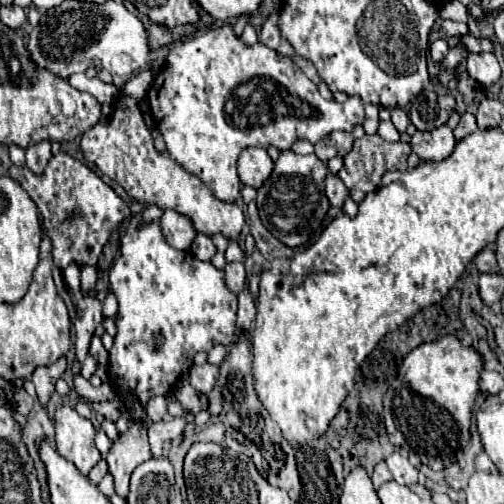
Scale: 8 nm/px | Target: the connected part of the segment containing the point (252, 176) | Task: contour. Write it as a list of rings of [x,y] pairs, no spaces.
[[[247,147],[239,155],[237,169],[243,185],[259,189],[273,171],[273,159],[263,147]]]

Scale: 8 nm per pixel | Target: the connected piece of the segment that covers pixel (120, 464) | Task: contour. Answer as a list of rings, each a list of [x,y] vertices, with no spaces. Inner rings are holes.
[[[133,423],[125,433],[111,441],[111,449],[103,453],[103,457],[115,479],[117,495],[125,499],[129,495],[129,479],[133,469],[151,457],[147,429]]]

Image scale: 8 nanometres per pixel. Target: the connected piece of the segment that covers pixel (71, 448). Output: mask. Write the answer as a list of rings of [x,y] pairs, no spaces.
[[[61,405],[55,411],[55,441],[57,451],[87,475],[101,459],[95,443],[95,427],[89,419],[81,417],[71,405]]]

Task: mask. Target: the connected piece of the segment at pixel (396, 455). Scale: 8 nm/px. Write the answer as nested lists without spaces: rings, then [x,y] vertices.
[[[407,443],[398,451],[394,451],[385,459],[391,475],[401,485],[413,485],[419,481],[419,471],[409,462],[410,447]]]

